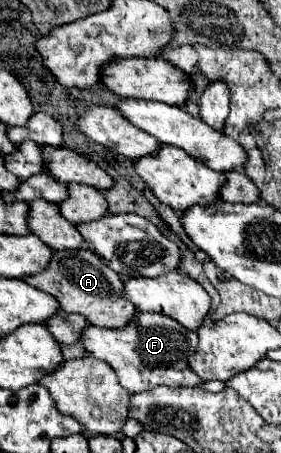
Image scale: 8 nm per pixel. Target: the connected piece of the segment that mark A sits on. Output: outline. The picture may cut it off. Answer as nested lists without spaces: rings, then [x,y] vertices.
[[[88,249],[56,251],[46,271],[32,277],[28,275],[24,277],[24,281],[40,291],[54,295],[66,313],[84,315],[88,323],[96,327],[120,329],[136,313],[134,305],[130,305],[130,301],[122,297],[122,279],[118,277],[118,273],[114,273],[96,253],[90,253]]]

